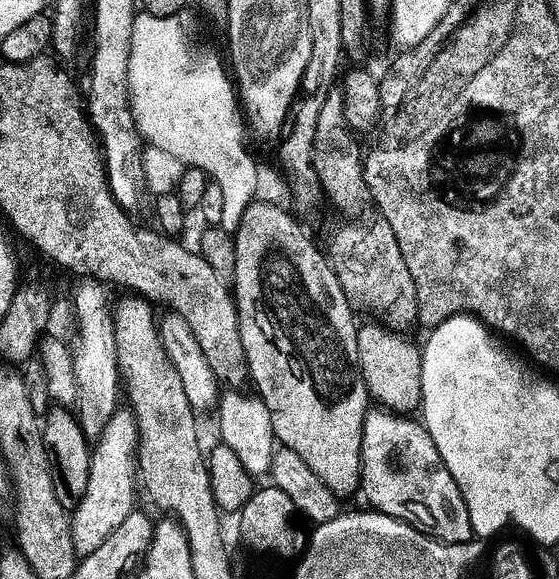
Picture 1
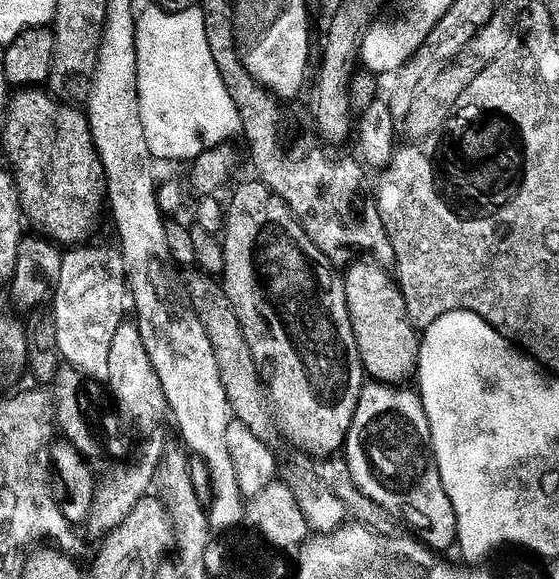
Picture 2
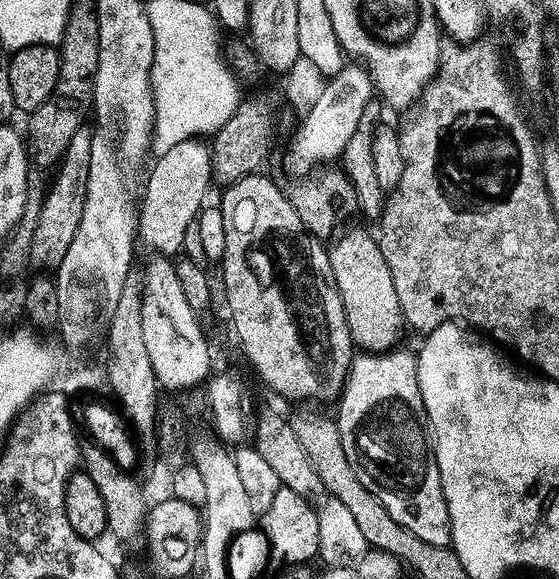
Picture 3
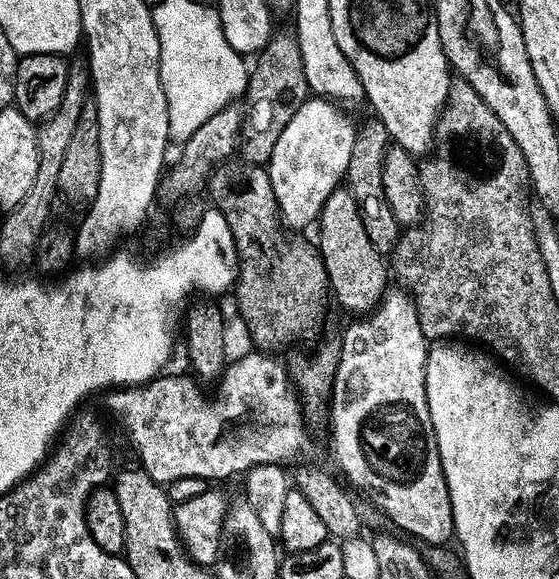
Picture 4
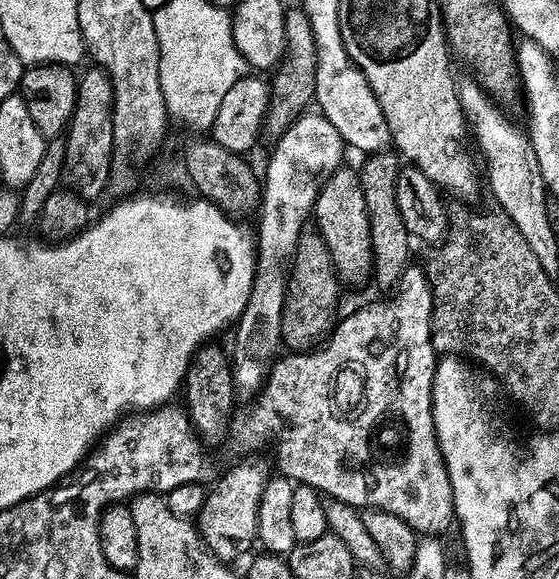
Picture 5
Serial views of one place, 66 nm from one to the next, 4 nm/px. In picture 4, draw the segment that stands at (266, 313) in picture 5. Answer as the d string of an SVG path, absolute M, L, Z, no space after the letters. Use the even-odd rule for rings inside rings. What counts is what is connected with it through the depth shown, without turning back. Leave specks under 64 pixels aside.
M309 98L305 101L282 130L273 156L266 165L283 227L293 228L296 234L303 233L300 232L303 228L311 224L313 227L319 221L328 199L347 181L350 158L354 158L358 128L352 125L351 118L344 112L336 112L332 117L324 116L332 107L334 104L330 99Z

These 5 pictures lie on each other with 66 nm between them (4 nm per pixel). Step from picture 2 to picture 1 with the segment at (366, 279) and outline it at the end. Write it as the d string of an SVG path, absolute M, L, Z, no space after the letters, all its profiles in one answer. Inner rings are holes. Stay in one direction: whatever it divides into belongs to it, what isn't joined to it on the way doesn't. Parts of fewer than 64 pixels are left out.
M383 323L359 325L358 350L360 351L360 365L364 381L368 387L369 397L376 400L377 405L383 406L387 411L397 414L412 414L424 403L422 394L422 362L424 353L421 345L407 340L407 335L393 331Z

